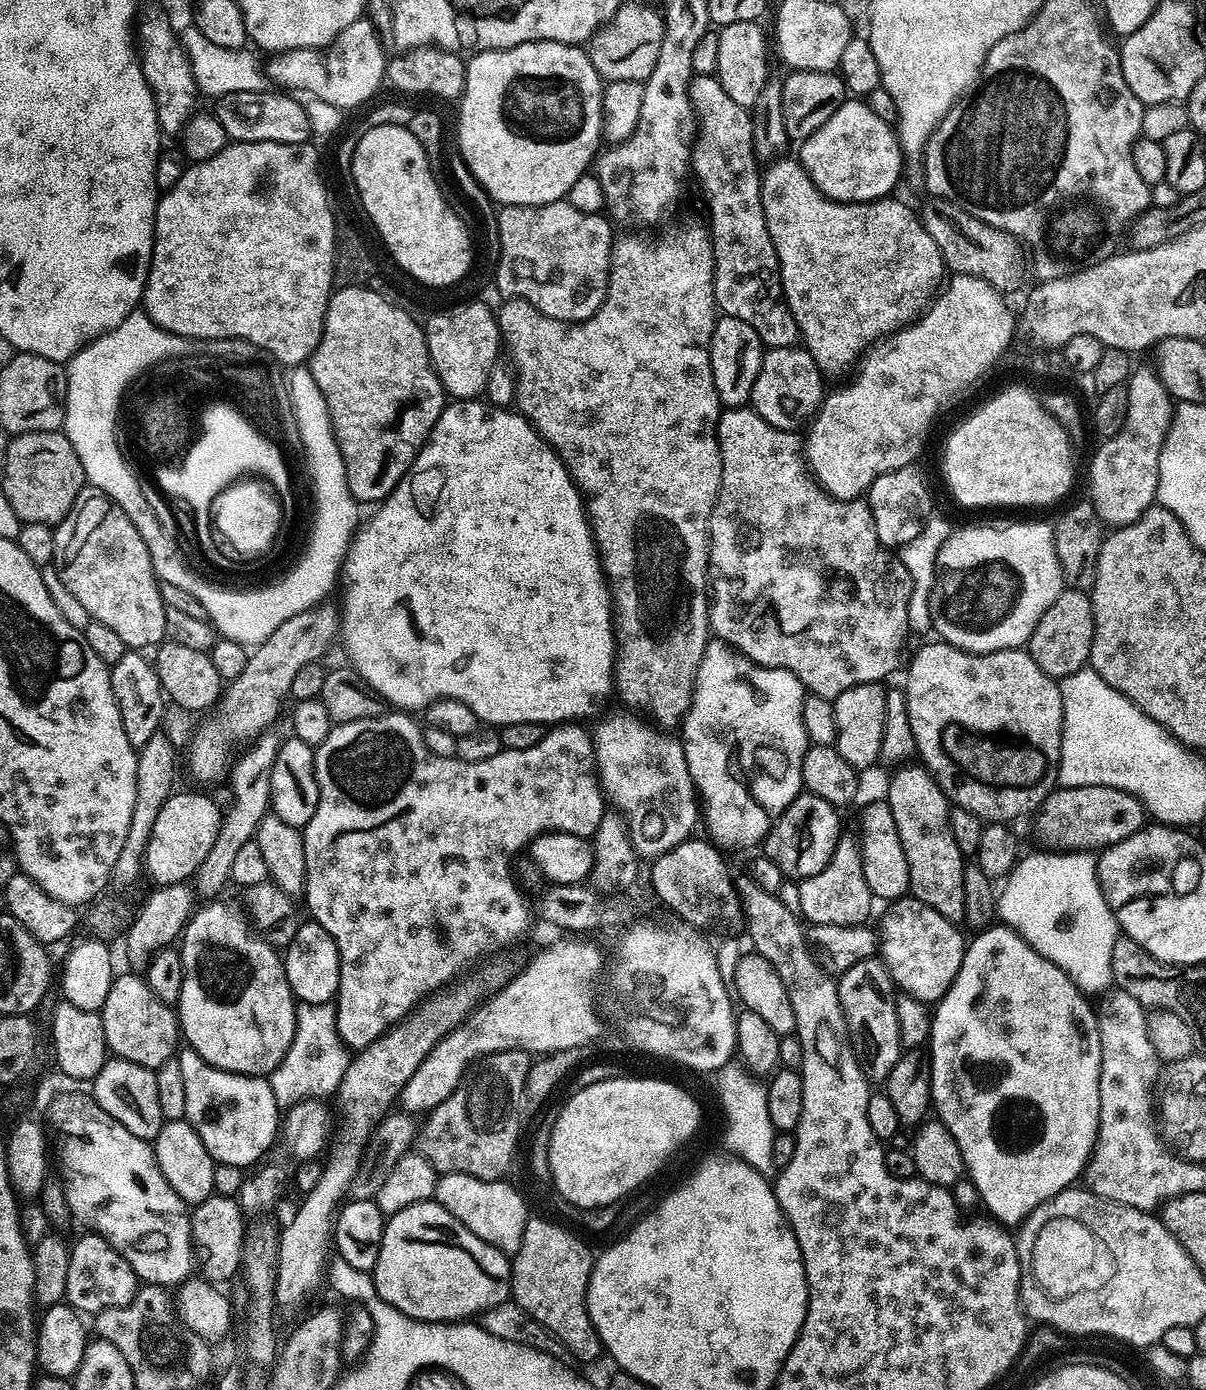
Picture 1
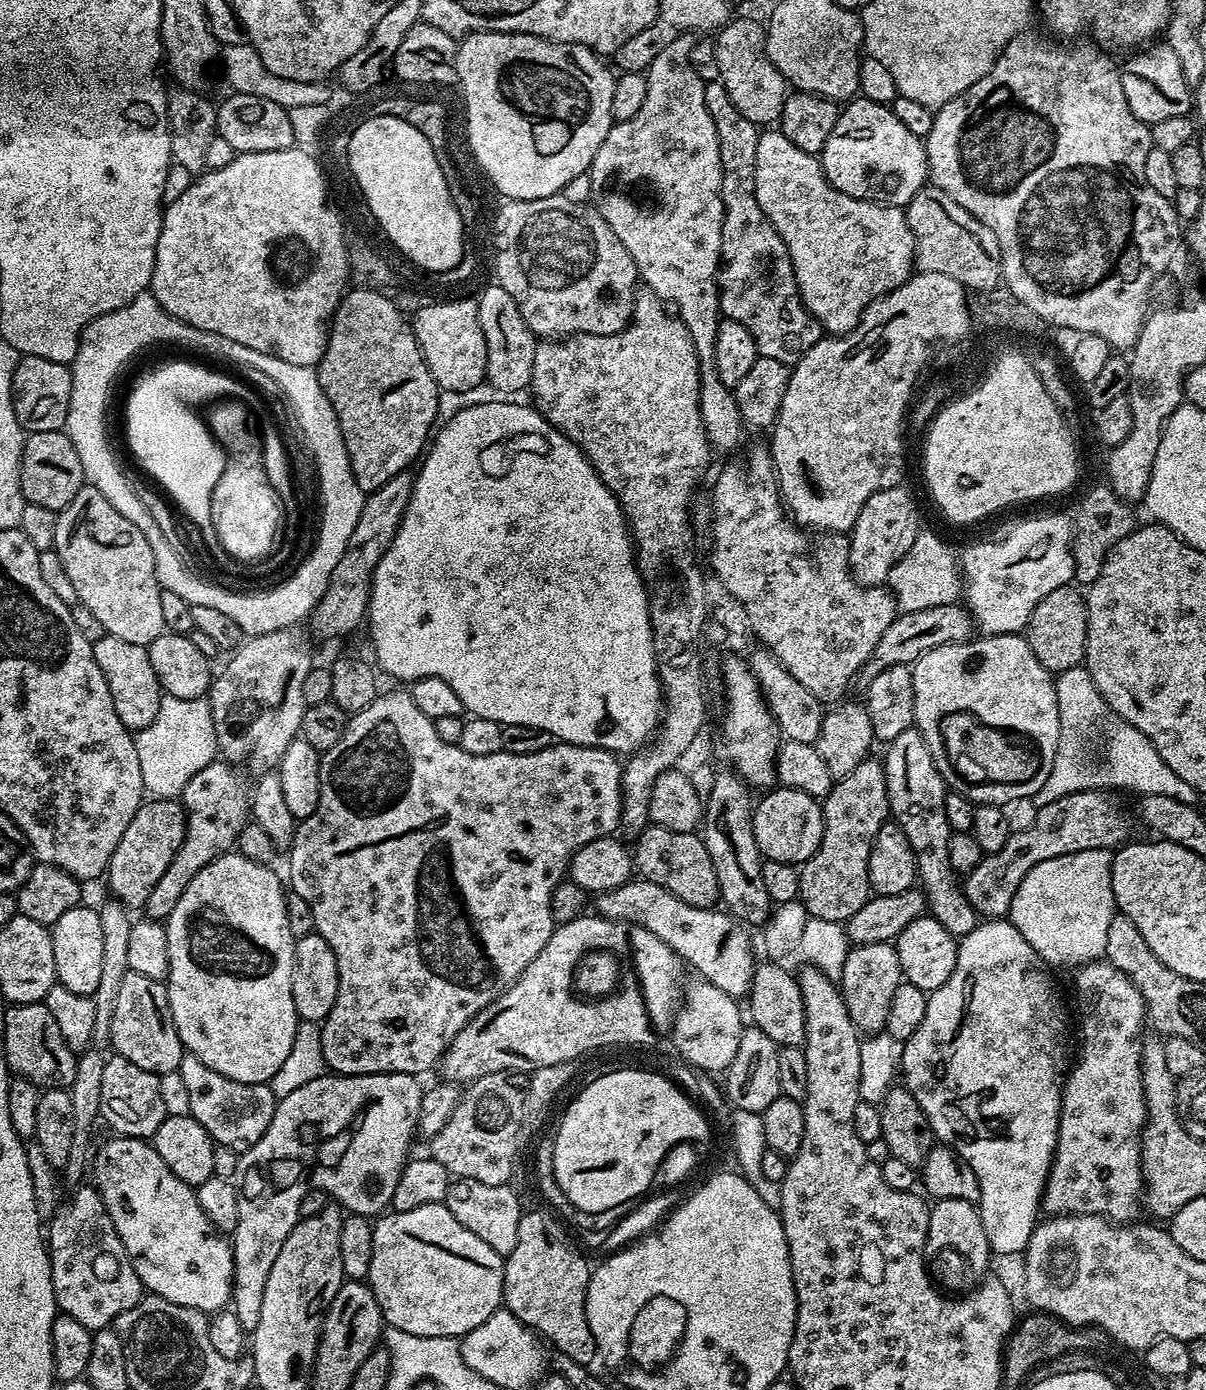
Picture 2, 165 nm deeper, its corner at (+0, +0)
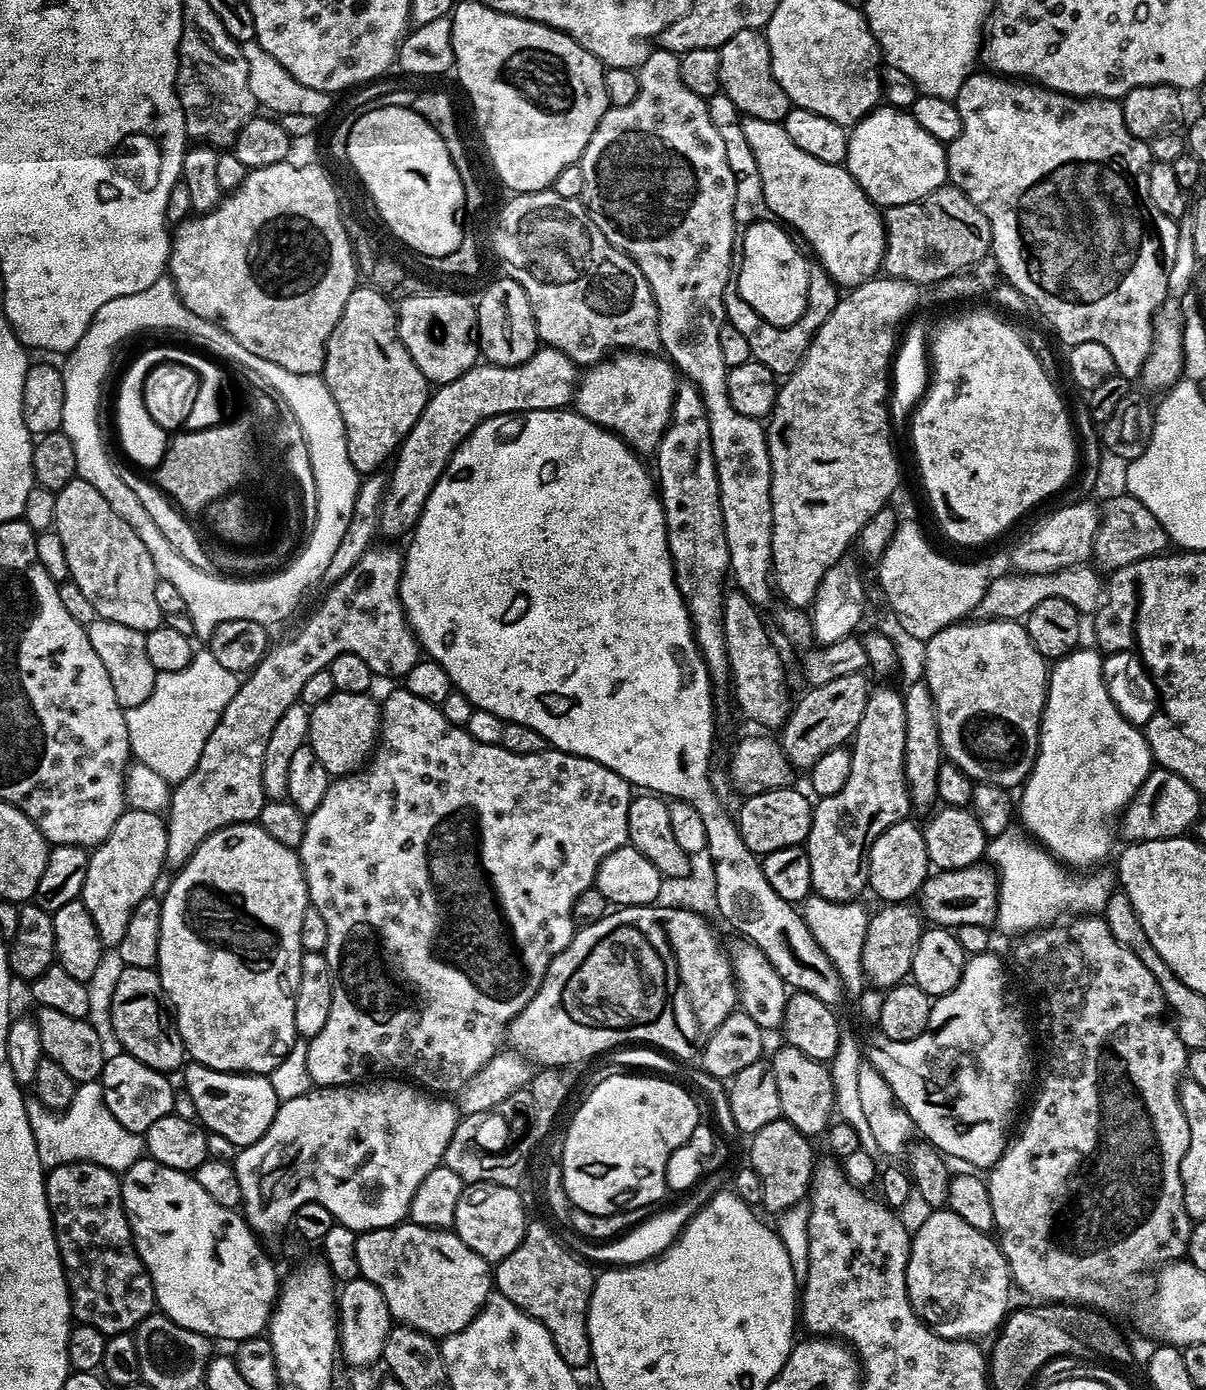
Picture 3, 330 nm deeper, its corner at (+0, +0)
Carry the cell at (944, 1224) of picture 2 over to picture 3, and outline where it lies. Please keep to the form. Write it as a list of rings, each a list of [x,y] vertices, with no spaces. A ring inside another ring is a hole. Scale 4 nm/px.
[[[949,1208],[933,1209],[928,1214],[926,1222],[912,1234],[906,1284],[912,1309],[932,1331],[947,1340],[975,1341],[980,1338],[976,1336],[991,1337],[1001,1327],[1009,1311],[1011,1272],[999,1243],[989,1233],[974,1230],[974,1226],[968,1225]]]

